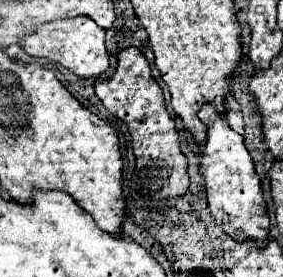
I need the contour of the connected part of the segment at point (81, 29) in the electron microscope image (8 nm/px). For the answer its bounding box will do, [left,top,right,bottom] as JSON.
[18,17,108,77]

